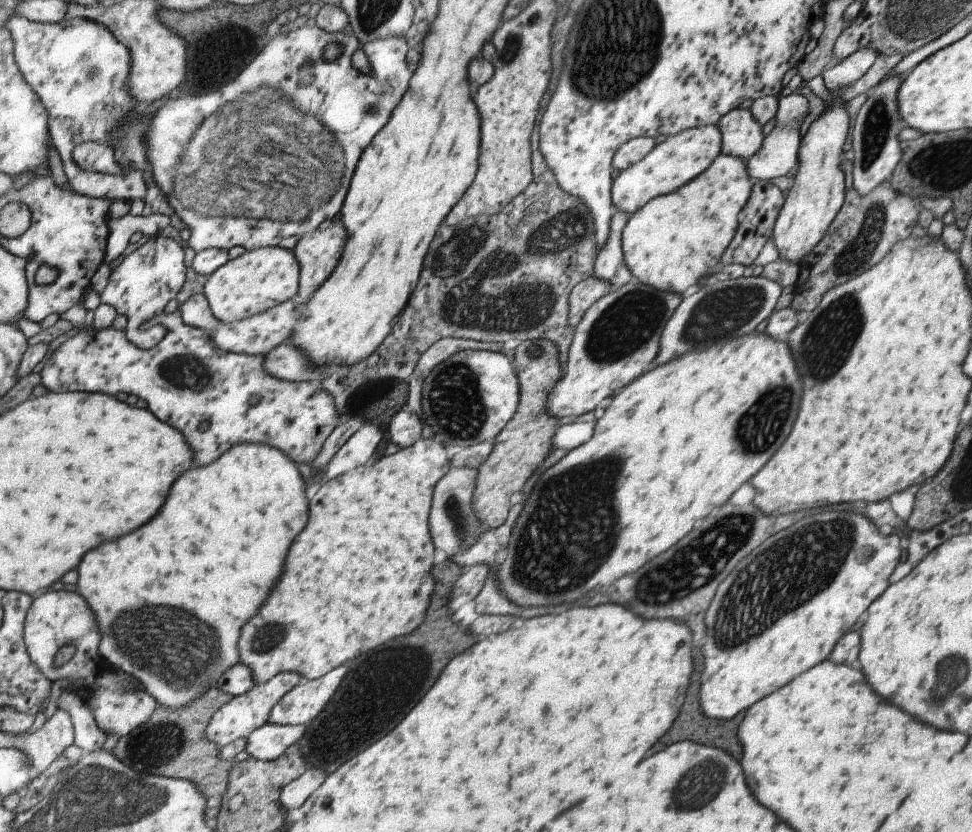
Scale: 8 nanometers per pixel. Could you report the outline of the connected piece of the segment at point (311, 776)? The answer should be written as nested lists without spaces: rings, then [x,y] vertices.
[[[318,768],[307,769],[302,776],[282,788],[278,801],[286,812],[302,806],[306,798],[320,786],[326,774]]]

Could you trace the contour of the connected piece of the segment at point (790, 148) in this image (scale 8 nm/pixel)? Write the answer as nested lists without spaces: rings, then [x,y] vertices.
[[[800,94],[780,96],[778,98],[776,126],[774,130],[764,138],[761,150],[747,160],[747,174],[756,182],[758,180],[769,181],[773,178],[785,176],[790,170],[799,166],[799,149],[801,148],[800,126],[809,114],[809,103]]]

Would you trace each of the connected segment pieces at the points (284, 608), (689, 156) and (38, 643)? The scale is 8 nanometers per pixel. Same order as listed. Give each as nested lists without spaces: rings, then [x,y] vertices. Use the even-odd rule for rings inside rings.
[[[419,439],[412,446],[398,450],[392,456],[382,456],[378,458],[372,466],[360,466],[348,474],[342,474],[340,478],[323,481],[318,492],[310,498],[308,504],[308,524],[306,528],[294,538],[292,546],[288,548],[286,562],[284,562],[284,572],[278,578],[276,586],[270,590],[268,598],[262,602],[258,614],[254,614],[244,628],[240,630],[240,638],[236,646],[239,662],[251,671],[253,682],[258,685],[266,683],[281,673],[297,673],[302,681],[312,681],[326,675],[340,666],[340,662],[348,662],[364,652],[370,652],[384,642],[410,634],[414,628],[418,629],[422,624],[428,606],[430,605],[431,595],[433,594],[435,579],[432,574],[436,566],[433,564],[433,554],[435,547],[430,540],[430,528],[428,528],[428,512],[431,510],[430,504],[433,500],[434,486],[449,472],[451,468],[447,458],[445,447],[438,442],[430,439]]]
[[[717,124],[668,136],[643,160],[619,172],[611,185],[613,206],[619,212],[632,216],[654,198],[675,192],[697,178],[720,154],[721,133]]]
[[[42,592],[42,596],[34,598],[23,629],[24,643],[32,663],[46,676],[50,682],[66,680],[70,682],[71,691],[76,691],[89,702],[89,707],[97,726],[106,733],[113,733],[118,738],[130,735],[138,726],[150,720],[157,703],[147,694],[144,686],[130,689],[127,684],[131,675],[107,664],[97,652],[100,645],[95,617],[84,598],[77,592]],[[62,646],[75,646],[74,656],[62,666],[56,666],[54,659]]]

